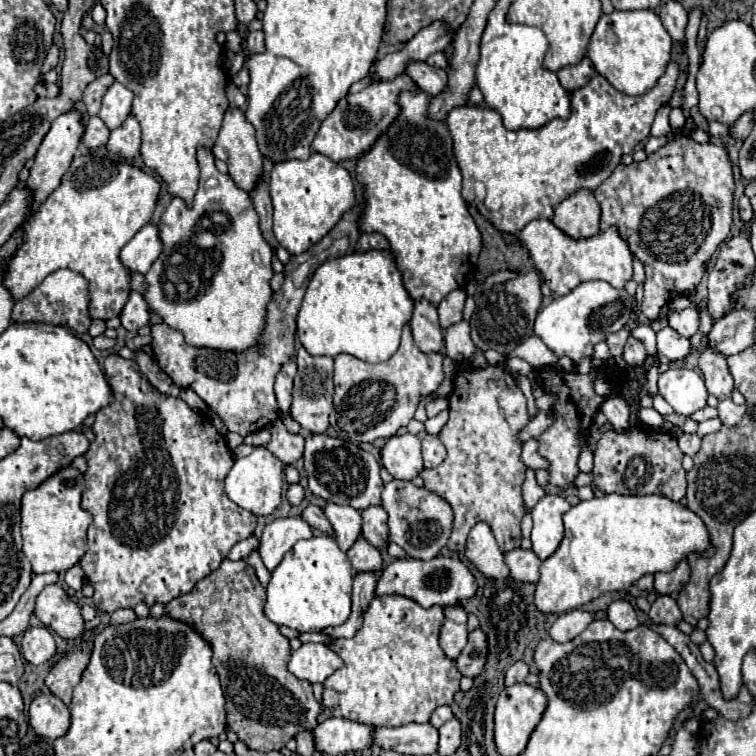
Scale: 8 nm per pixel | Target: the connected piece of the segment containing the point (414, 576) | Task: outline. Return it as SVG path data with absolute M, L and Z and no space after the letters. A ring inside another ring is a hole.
M436 556L432 560L416 560L416 558L398 558L394 560L378 580L376 594L402 594L406 598L416 600L424 608L440 606L462 606L466 600L474 598L478 594L478 582L472 570L456 556Z

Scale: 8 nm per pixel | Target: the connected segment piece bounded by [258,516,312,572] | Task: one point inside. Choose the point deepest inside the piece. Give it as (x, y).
(279, 536)

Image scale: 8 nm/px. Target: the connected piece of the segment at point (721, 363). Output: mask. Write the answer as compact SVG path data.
M706 344L698 356L698 368L706 380L706 388L710 394L714 394L716 398L730 396L734 382L732 382L732 374L728 374L726 356L716 354L716 350L712 350L712 346Z

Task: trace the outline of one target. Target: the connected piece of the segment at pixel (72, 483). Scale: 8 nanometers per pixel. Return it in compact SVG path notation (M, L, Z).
M72 466L58 470L52 478L22 496L22 540L24 554L32 564L34 574L66 572L86 554L86 530L92 524L92 514L82 510L82 474Z

